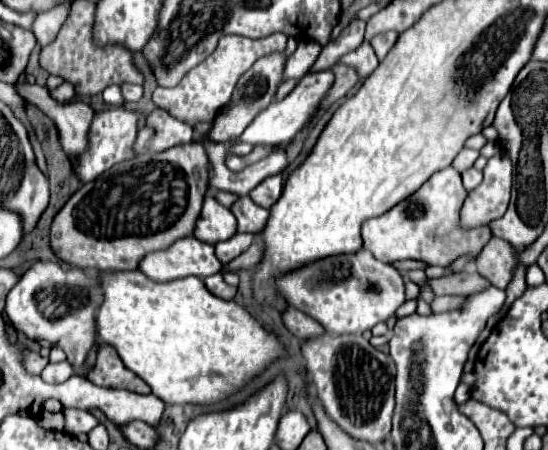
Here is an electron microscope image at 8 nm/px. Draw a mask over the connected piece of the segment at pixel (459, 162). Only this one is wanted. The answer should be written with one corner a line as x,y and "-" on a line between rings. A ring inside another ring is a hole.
463,149
463,151
455,157
453,167
455,167
457,171
465,171
465,169
473,167
473,163
475,163
477,157
479,157
479,151
475,151
475,149

